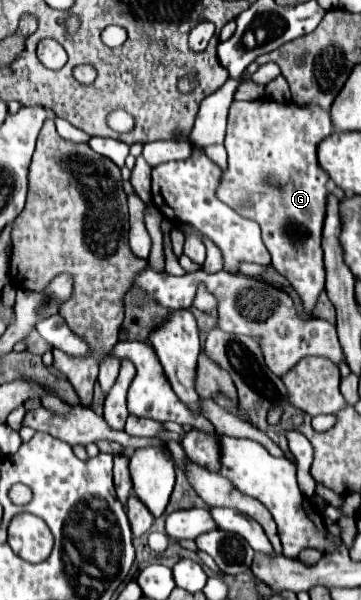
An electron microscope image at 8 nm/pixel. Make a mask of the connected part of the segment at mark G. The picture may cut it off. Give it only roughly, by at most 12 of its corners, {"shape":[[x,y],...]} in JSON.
{"shape":[[234,101],[216,197],[254,219],[310,313],[332,133],[318,105]]}

